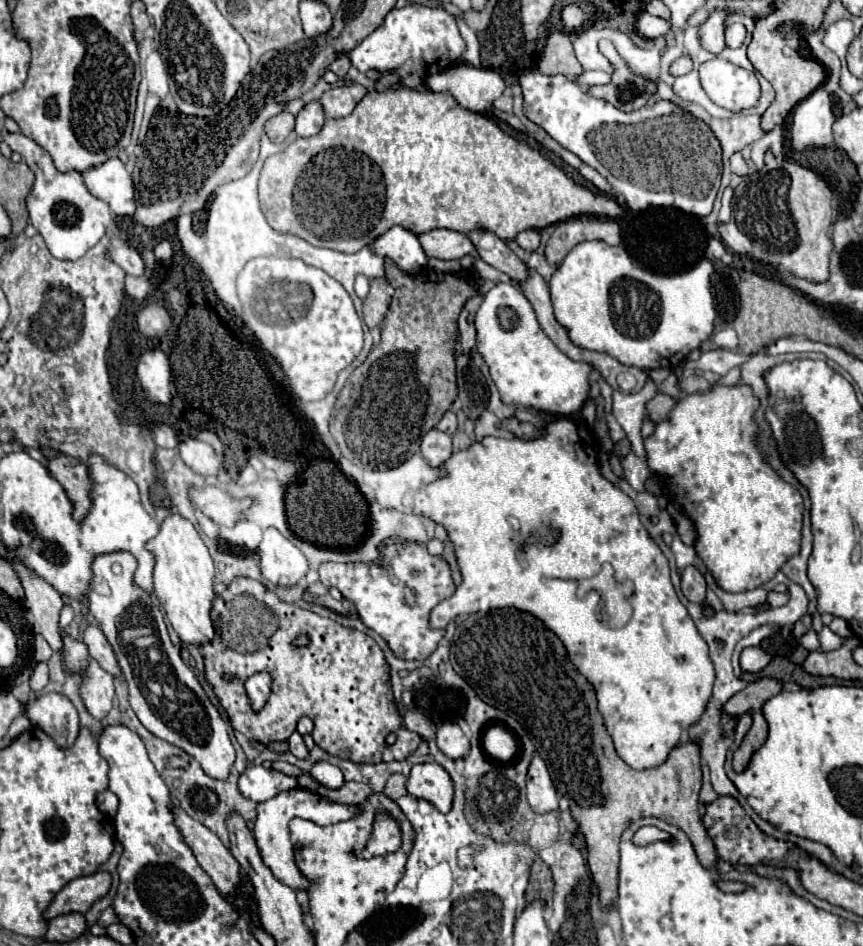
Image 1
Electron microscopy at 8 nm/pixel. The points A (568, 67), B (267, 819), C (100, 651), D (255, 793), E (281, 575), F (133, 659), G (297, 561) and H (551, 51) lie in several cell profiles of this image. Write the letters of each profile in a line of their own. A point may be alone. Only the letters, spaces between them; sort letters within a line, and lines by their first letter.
A H
B
C
D
E G
F

